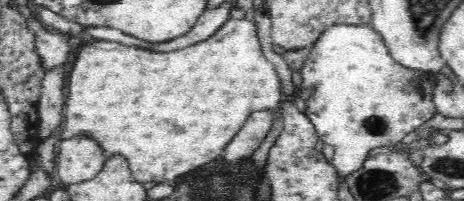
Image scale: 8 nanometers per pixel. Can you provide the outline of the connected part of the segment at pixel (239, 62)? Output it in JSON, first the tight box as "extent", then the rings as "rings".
{"extent":[58,17,283,183],"rings":[[[229,17],[204,40],[168,52],[144,50],[116,41],[85,40],[69,77],[64,125],[58,141],[87,133],[100,144],[105,157],[125,156],[132,176],[141,183],[170,183],[217,159],[252,112],[275,110],[283,96],[277,71],[263,56],[256,29],[249,19]]]}

